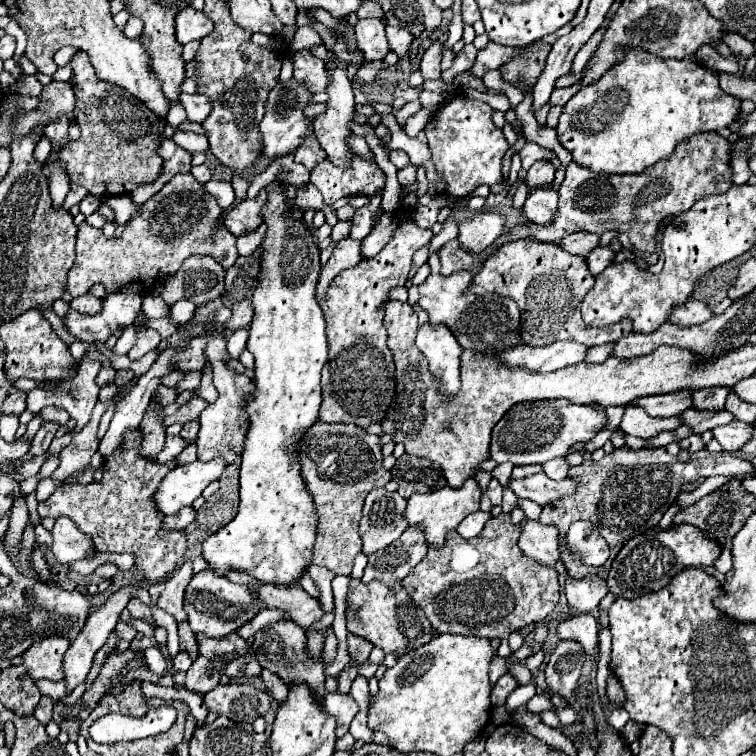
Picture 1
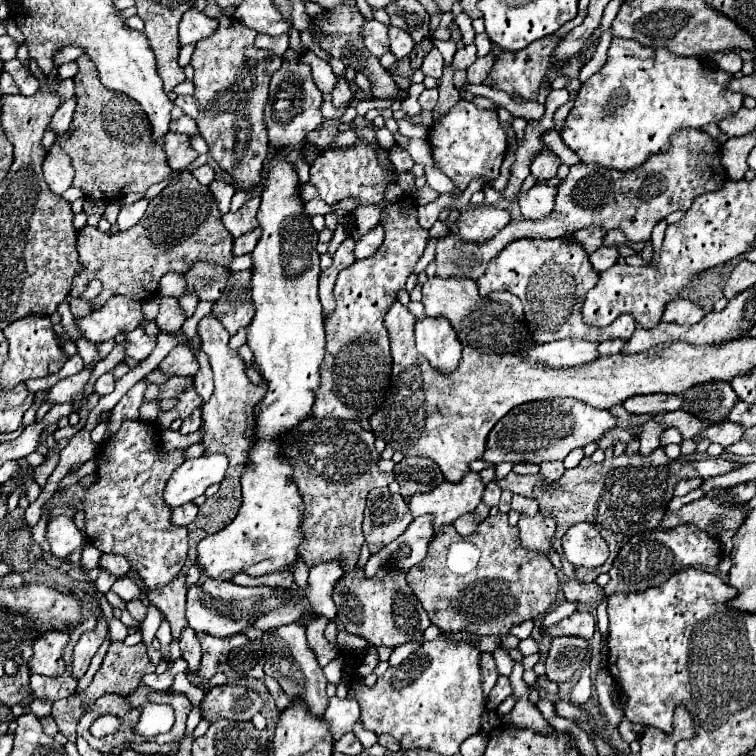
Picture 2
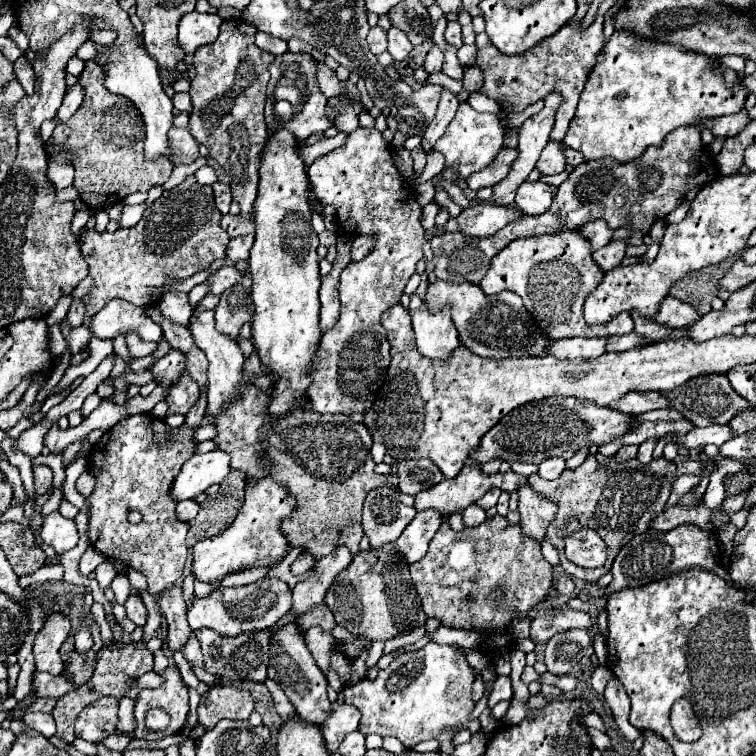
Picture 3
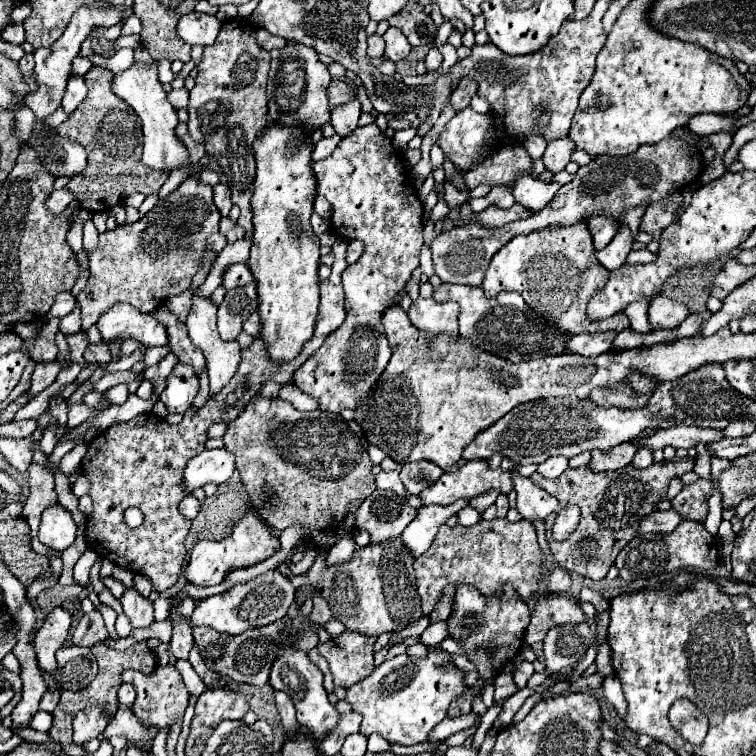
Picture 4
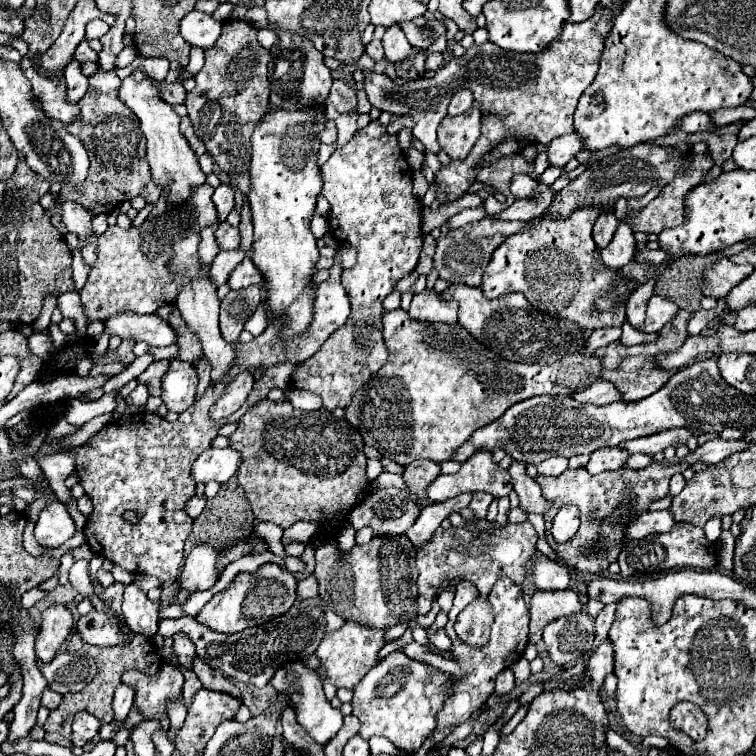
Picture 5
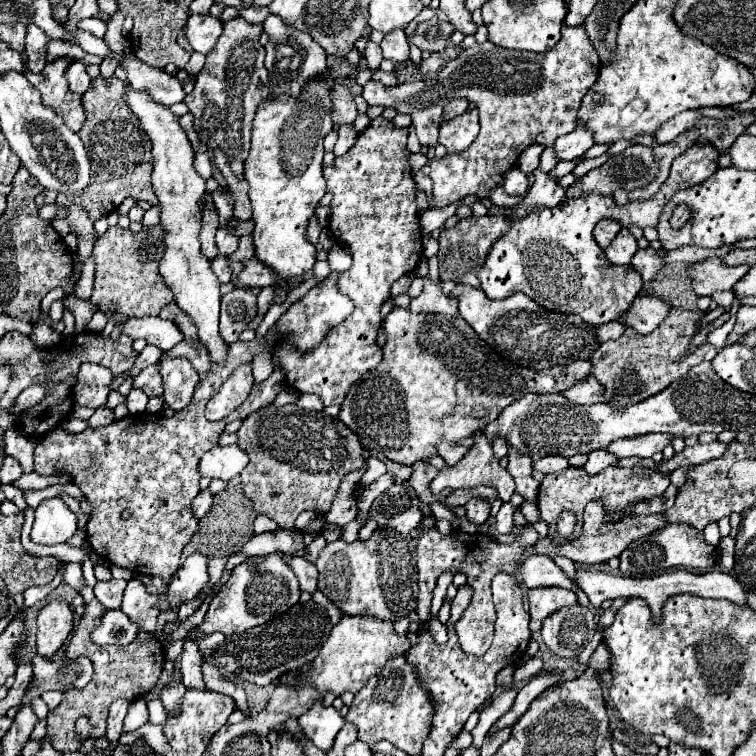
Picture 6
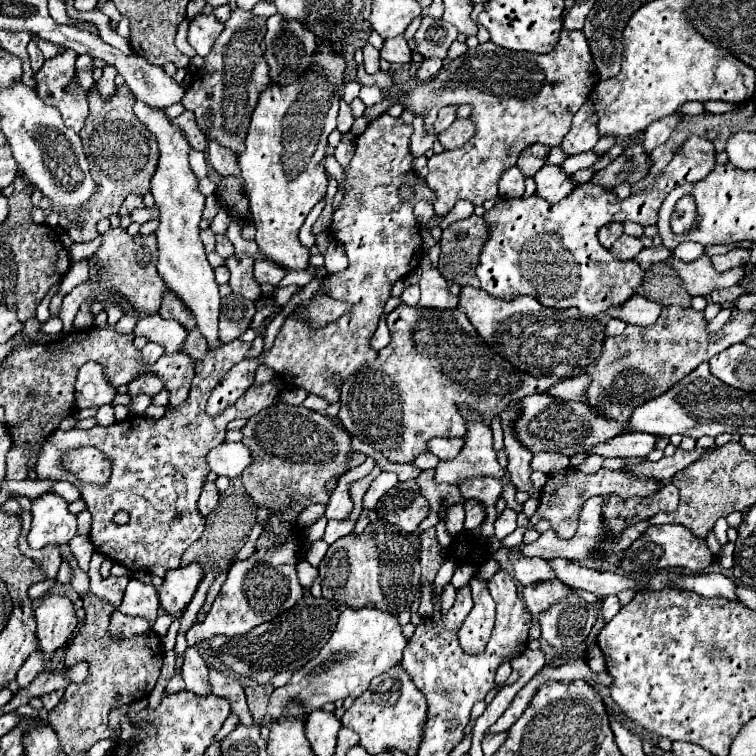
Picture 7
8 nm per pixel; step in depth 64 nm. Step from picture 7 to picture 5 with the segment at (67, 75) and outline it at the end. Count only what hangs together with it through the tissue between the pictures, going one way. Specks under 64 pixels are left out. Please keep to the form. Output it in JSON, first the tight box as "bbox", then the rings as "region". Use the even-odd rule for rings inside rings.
{"bbox":[22,58,80,124],"region":[[[28,58],[22,60],[22,70],[26,74],[26,78],[32,82],[34,94],[36,98],[42,102],[42,108],[54,118],[54,120],[62,120],[64,124],[72,124],[74,120],[80,118],[80,106],[78,104],[70,104],[66,100],[66,82],[62,78],[54,78],[54,76],[42,76],[40,72],[34,72],[32,62]]]}

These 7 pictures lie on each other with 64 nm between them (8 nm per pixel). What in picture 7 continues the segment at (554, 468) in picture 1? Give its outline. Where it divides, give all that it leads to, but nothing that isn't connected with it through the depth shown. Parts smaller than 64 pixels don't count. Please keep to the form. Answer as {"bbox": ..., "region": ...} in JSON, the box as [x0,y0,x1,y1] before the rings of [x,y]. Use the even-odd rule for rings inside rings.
{"bbox":[532,452,570,474],"region":[[[538,452],[532,458],[532,470],[540,470],[544,474],[556,474],[570,466],[570,458],[562,456],[558,452]]]}

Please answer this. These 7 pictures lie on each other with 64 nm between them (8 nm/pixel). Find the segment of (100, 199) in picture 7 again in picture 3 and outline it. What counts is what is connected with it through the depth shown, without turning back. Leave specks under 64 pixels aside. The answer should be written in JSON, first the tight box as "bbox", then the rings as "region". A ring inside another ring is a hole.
{"bbox":[52,62,174,210],"region":[[[86,62],[86,68],[82,76],[78,78],[78,82],[84,84],[84,90],[86,90],[84,102],[80,104],[76,114],[68,122],[58,124],[52,134],[60,144],[66,144],[72,150],[76,150],[74,186],[80,192],[80,200],[92,210],[106,210],[112,204],[122,202],[132,192],[148,192],[154,186],[162,186],[170,178],[170,172],[174,168],[170,160],[156,160],[156,162],[144,160],[144,122],[140,120],[140,114],[136,112],[136,108],[132,108],[130,100],[124,100],[124,96],[116,96],[106,90],[104,78],[106,78],[106,72],[100,64]]]}

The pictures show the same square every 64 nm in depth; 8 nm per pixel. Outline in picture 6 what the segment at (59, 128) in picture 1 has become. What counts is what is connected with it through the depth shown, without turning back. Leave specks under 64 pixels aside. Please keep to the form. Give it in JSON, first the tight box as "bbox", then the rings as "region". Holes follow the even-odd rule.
{"bbox":[68,60,90,94],"region":[[[74,60],[72,66],[68,68],[68,82],[72,92],[76,94],[84,94],[90,86],[90,76],[86,72],[86,64],[82,60]]]}

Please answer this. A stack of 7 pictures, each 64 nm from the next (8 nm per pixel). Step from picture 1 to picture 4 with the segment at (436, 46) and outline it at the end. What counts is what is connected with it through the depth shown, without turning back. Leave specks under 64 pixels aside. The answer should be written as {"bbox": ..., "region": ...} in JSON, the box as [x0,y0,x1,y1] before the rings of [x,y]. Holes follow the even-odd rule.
{"bbox":[426,48,442,72],"region":[[[430,48],[428,56],[426,56],[426,68],[428,72],[436,72],[442,66],[442,54],[438,48]]]}

